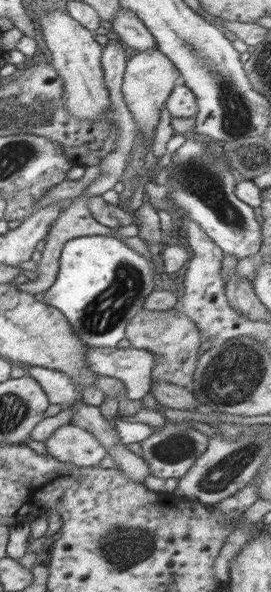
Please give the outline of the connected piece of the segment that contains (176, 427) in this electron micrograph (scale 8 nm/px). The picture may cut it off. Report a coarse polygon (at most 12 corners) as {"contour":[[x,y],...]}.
{"contour":[[148,393],[142,407],[164,425],[140,442],[141,457],[160,479],[180,479],[212,437],[175,421]]}

